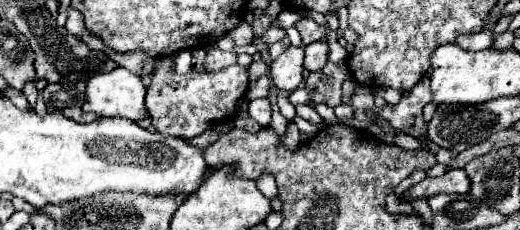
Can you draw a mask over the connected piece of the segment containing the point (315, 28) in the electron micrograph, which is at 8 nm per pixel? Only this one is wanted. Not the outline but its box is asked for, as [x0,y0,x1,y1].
[295,17,325,45]

